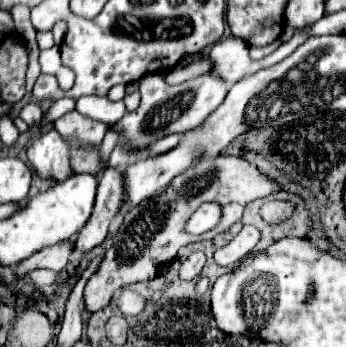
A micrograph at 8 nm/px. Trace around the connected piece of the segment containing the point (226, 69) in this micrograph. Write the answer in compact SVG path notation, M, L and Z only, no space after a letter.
M228 36L220 40L220 44L214 44L208 54L208 60L212 62L212 72L216 76L222 76L222 80L228 84L234 84L246 74L252 74L264 68L262 60L260 62L250 60L248 46L234 36Z

